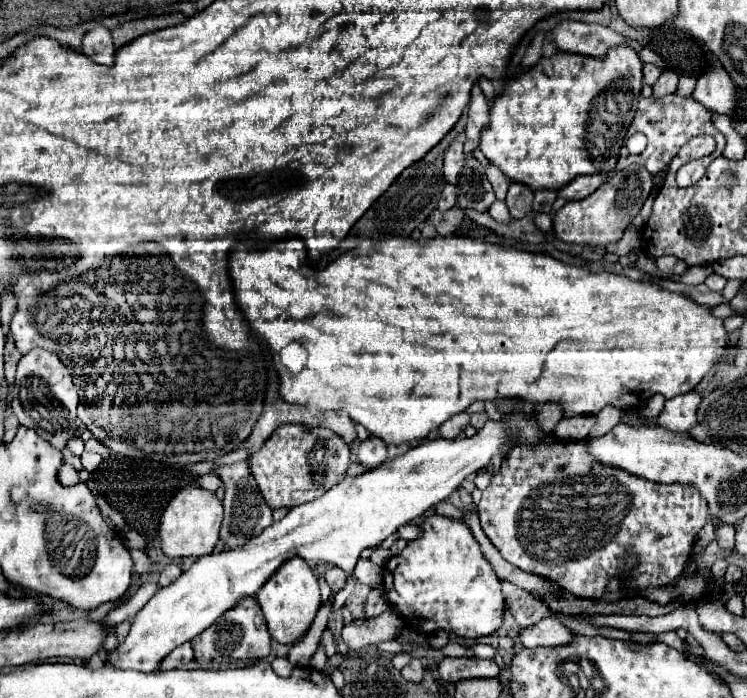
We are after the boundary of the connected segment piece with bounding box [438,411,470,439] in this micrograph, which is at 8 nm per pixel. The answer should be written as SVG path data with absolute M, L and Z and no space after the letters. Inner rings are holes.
M464 411L464 413L460 413L460 415L450 417L450 419L438 429L438 433L440 433L440 437L444 437L444 439L456 439L456 437L466 429L468 423L470 423L470 415Z

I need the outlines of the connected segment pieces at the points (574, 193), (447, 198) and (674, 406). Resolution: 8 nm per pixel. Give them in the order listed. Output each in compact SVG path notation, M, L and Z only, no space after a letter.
M580 175L558 189L558 197L562 199L584 199L590 193L594 193L602 183L606 181L606 175Z
M446 183L446 185L444 185L444 191L442 191L442 199L438 201L438 209L440 209L440 211L446 211L446 209L450 209L454 203L456 203L456 187L454 187L452 183Z
M696 391L668 399L662 413L658 415L658 425L666 429L674 429L674 433L690 433L692 425L696 425L698 421L700 401L702 395Z

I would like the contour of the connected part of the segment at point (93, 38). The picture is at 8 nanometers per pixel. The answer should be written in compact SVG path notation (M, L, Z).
M96 25L82 39L82 53L100 65L112 65L114 51L116 47L112 43L112 35L104 25Z

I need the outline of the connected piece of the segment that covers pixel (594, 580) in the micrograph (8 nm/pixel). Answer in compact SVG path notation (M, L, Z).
M568 445L538 453L524 449L508 453L490 487L482 491L478 513L482 515L486 537L508 563L546 577L576 597L600 599L606 593L608 583L622 577L620 569L628 553L638 561L628 573L628 585L632 591L674 583L690 557L698 531L708 519L708 503L700 497L698 489L692 489L692 485L674 483L674 487L660 487L654 481L632 477L622 469L596 463L580 445Z

